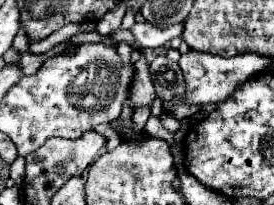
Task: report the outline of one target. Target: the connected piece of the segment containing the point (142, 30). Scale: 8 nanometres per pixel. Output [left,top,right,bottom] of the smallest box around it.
[129,22,165,50]

